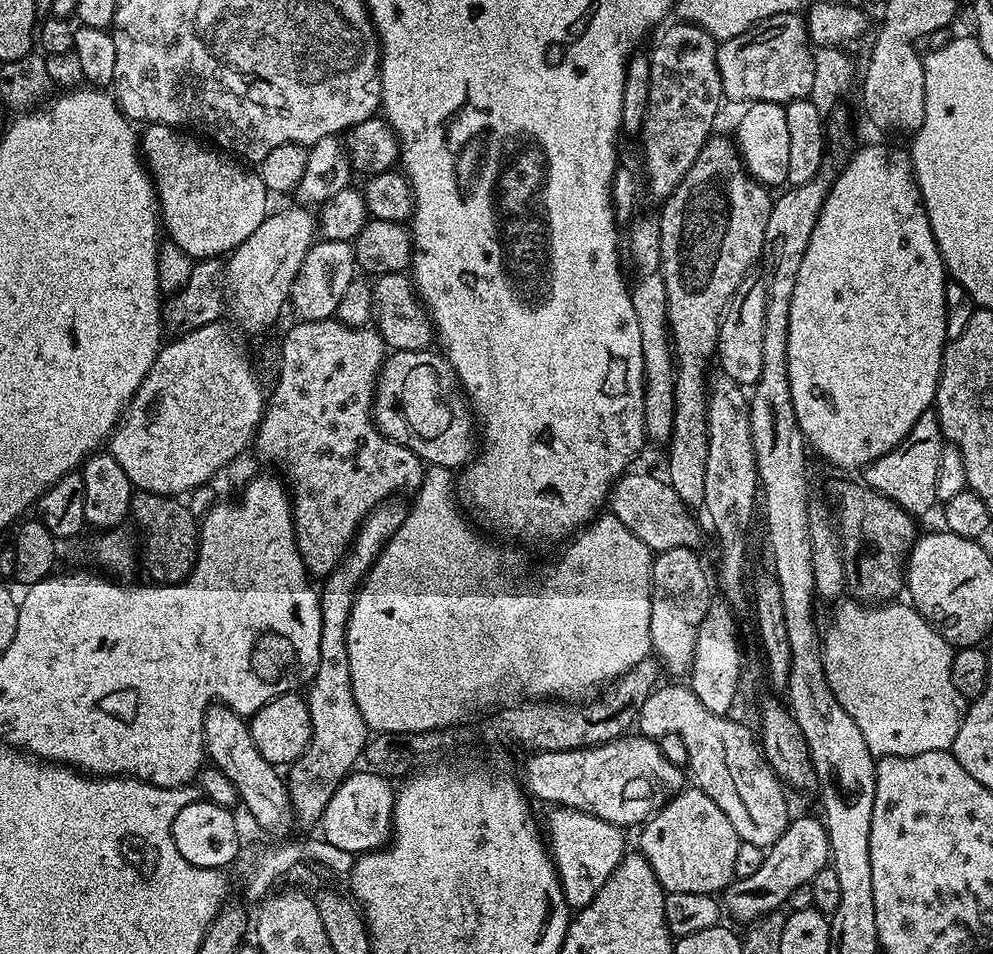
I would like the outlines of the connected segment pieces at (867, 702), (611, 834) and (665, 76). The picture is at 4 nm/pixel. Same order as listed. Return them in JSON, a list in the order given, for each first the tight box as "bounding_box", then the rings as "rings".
[{"bounding_box":[822,598,966,756],"rings":[[[844,598],[835,605],[836,617],[822,632],[826,682],[830,682],[830,690],[834,690],[834,698],[838,698],[846,714],[858,722],[858,730],[862,730],[862,738],[866,738],[866,746],[870,746],[873,756],[917,756],[949,751],[966,711],[962,694],[958,694],[954,682],[950,682],[953,645],[944,640],[915,608],[907,603],[896,603],[873,606]]]},{"bounding_box":[546,807,626,909],"rings":[[[553,807],[546,824],[546,843],[556,865],[556,873],[560,875],[560,885],[569,909],[584,908],[606,886],[606,882],[614,874],[614,870],[622,863],[626,855],[624,849],[625,829],[616,824],[606,822],[602,818],[594,818],[594,814],[579,812],[573,808]]]},{"bounding_box":[638,22,724,202],"rings":[[[675,22],[656,40],[656,45],[650,48],[648,61],[650,62],[650,100],[646,102],[646,118],[640,127],[638,143],[640,143],[640,152],[644,155],[644,184],[648,187],[648,192],[657,202],[663,202],[668,199],[670,194],[674,194],[674,190],[678,186],[678,182],[682,182],[682,178],[686,178],[686,170],[690,170],[690,166],[694,166],[694,158],[698,158],[698,154],[702,150],[702,146],[713,135],[714,128],[712,123],[716,120],[716,115],[720,112],[720,104],[724,100],[724,91],[722,90],[722,78],[718,74],[718,66],[716,65],[716,49],[718,42],[709,32],[702,30],[697,24],[686,24],[683,22]]]}]

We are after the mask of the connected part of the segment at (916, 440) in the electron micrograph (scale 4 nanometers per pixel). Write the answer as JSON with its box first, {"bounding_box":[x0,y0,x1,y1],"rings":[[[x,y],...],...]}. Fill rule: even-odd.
{"bounding_box":[863,408,945,518],"rings":[[[928,408],[922,414],[922,418],[914,422],[910,434],[906,434],[906,438],[902,438],[902,442],[894,446],[894,450],[882,454],[882,458],[878,458],[863,469],[863,483],[878,494],[890,498],[898,506],[902,506],[902,510],[912,513],[913,517],[920,518],[923,512],[930,511],[934,506],[937,507],[938,462],[942,462],[945,443],[936,409]]]}

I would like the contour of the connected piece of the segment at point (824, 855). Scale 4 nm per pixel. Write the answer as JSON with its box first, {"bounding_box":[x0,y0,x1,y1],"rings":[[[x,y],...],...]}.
{"bounding_box":[725,817,830,924],"rings":[[[793,817],[778,842],[765,851],[761,869],[749,878],[738,878],[728,886],[725,907],[745,924],[753,923],[771,912],[779,911],[790,894],[798,886],[811,883],[813,876],[829,865],[830,859],[828,832],[823,821],[819,817]]]}

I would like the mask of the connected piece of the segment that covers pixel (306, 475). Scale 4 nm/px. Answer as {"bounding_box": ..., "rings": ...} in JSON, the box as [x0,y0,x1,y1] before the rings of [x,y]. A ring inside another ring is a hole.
{"bounding_box":[254,319,426,578],"rings":[[[338,319],[300,320],[280,344],[280,377],[270,388],[264,416],[256,431],[254,452],[273,464],[286,481],[292,501],[292,521],[304,569],[312,578],[329,576],[360,523],[384,500],[415,493],[424,483],[426,465],[405,444],[386,438],[372,419],[376,379],[386,359],[384,339],[375,327],[351,328]]]}

